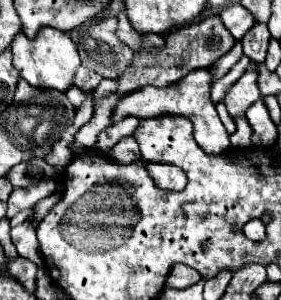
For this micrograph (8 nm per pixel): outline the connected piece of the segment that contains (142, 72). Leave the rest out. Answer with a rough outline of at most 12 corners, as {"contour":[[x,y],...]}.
{"contour":[[220,17],[182,25],[136,51],[114,95],[168,87],[220,59],[234,37]]}

